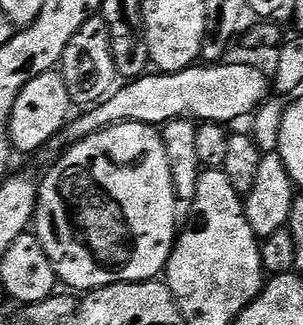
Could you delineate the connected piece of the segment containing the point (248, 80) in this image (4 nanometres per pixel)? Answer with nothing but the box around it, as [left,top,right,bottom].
[51,60,272,152]

